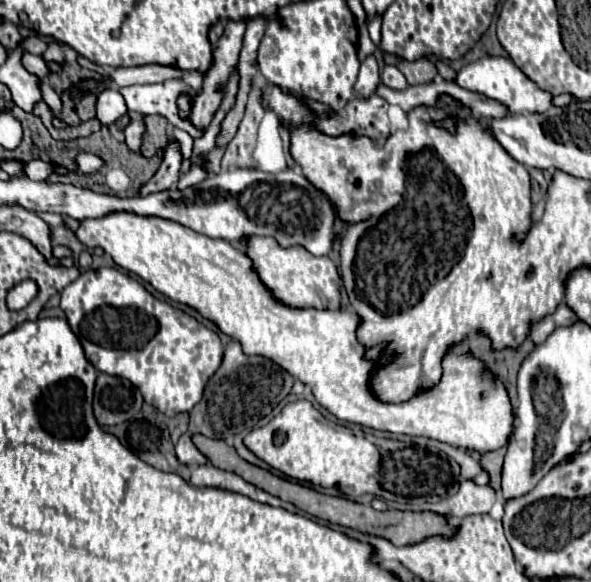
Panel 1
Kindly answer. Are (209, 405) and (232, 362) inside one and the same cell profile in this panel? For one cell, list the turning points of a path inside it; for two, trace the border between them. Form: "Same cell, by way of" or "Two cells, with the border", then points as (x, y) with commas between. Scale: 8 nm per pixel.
Same cell, by way of (227, 385)

